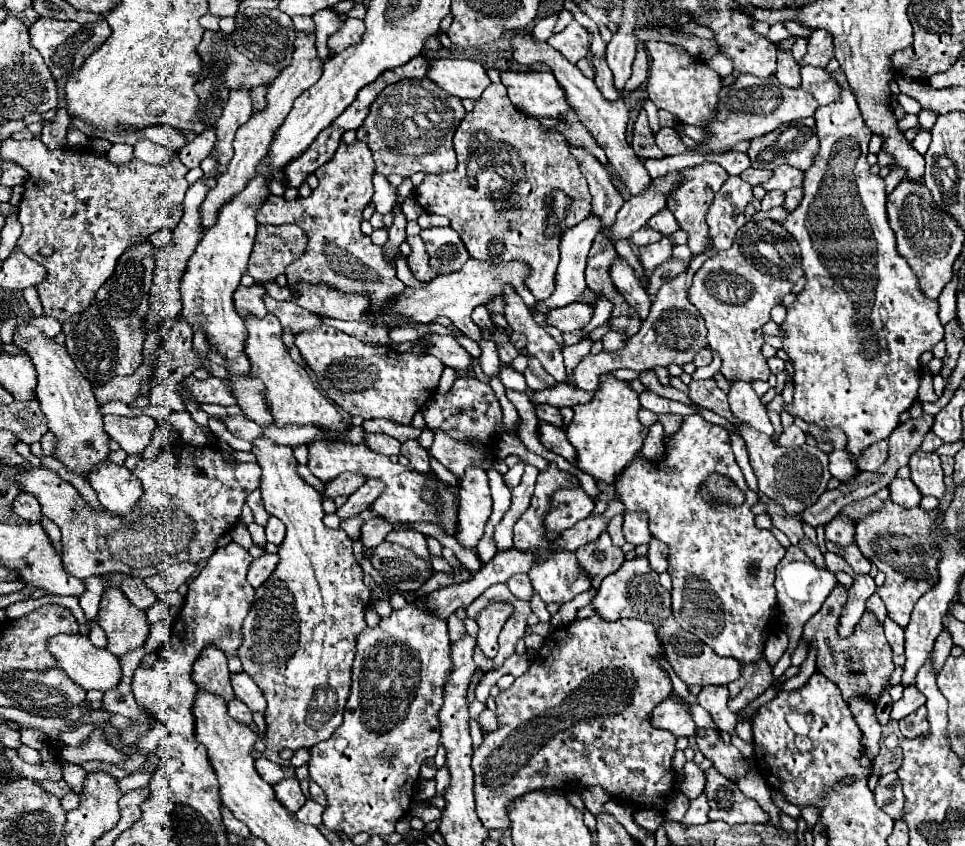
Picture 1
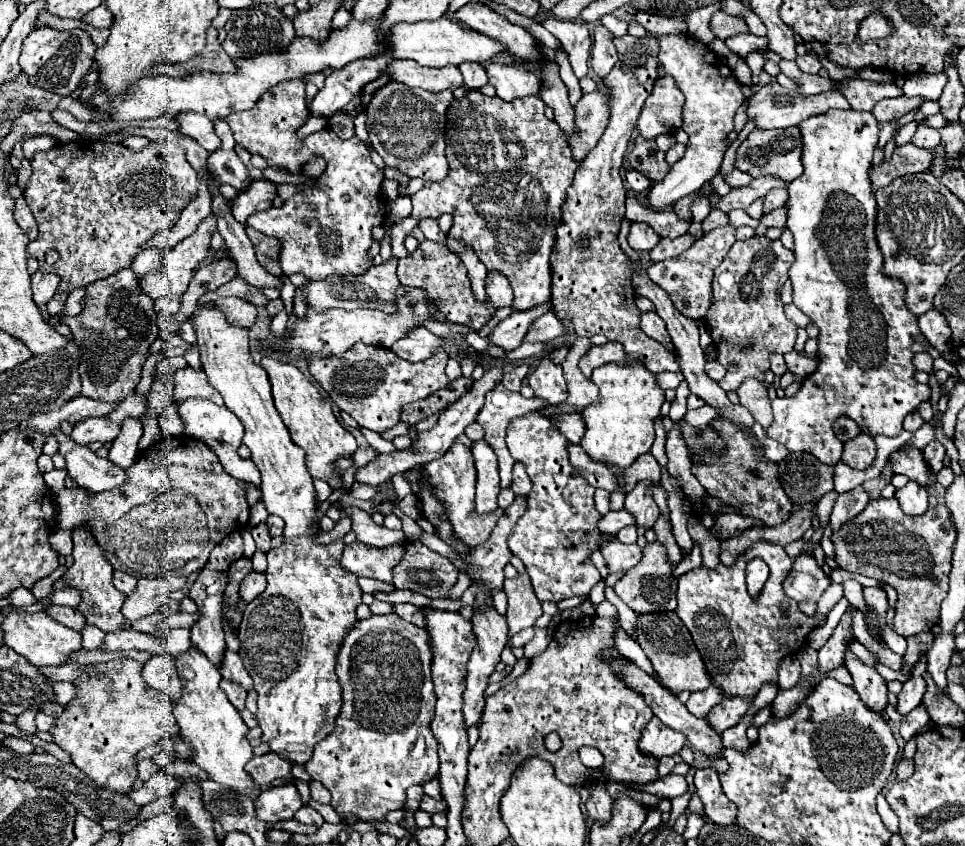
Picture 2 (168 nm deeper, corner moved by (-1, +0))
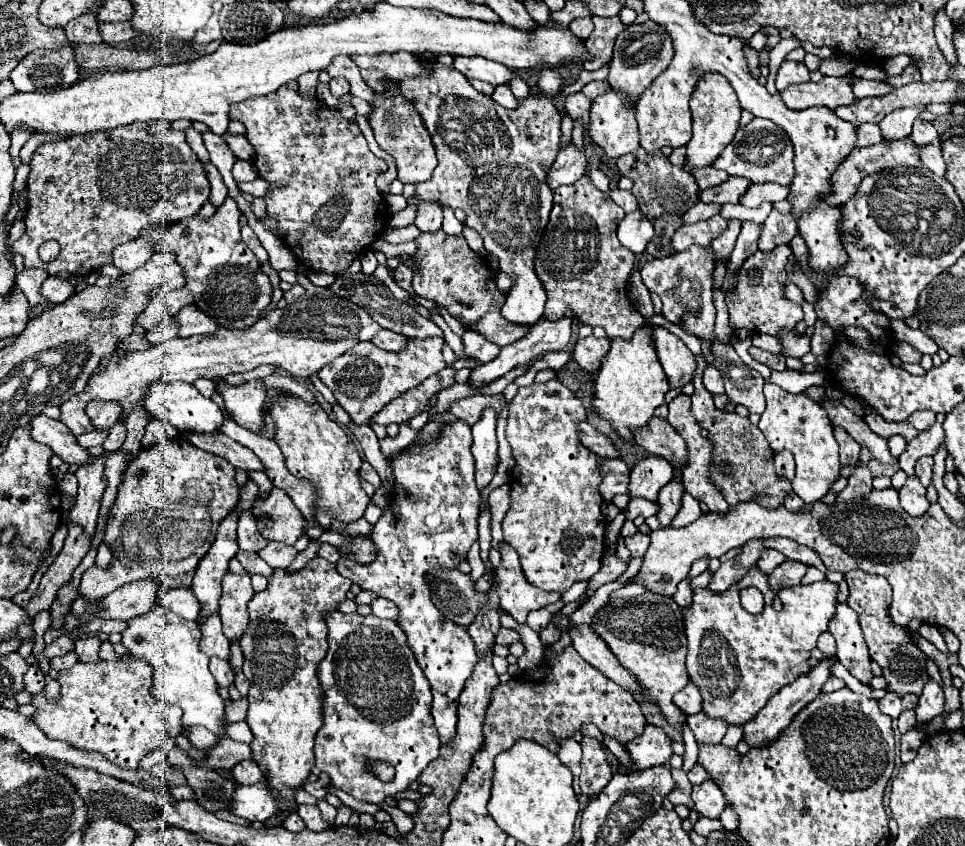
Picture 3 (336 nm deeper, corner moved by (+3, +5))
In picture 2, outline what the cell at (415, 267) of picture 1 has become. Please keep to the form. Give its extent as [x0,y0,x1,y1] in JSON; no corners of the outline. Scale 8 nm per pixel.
[398,240,496,332]

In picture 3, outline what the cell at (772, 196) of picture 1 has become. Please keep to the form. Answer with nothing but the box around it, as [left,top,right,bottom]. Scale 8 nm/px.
[740,183,790,207]

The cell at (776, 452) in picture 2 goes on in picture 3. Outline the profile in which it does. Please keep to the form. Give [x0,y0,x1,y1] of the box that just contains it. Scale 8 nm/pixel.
[774,451,794,481]

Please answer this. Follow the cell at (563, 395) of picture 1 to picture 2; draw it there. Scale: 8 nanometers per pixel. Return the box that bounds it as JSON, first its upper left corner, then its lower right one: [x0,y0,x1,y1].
[476,382,544,488]

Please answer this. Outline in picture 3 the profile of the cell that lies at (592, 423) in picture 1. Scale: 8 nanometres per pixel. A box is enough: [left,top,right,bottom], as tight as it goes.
[592,323,670,441]

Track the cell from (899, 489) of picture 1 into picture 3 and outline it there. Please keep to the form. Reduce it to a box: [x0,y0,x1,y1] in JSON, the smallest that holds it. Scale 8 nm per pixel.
[900,477,930,517]

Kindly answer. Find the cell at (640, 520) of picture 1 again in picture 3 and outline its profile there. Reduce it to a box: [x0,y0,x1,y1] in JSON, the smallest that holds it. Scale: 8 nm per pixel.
[630,457,674,501]

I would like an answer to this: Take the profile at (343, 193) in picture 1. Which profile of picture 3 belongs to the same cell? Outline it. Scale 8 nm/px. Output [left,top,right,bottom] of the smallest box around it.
[230,81,388,275]

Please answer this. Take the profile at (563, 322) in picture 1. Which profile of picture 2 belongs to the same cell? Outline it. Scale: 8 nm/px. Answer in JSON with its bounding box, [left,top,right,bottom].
[526,310,566,342]

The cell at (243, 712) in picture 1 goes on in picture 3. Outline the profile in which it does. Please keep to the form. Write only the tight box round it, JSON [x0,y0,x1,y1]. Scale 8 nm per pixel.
[210,657,234,687]

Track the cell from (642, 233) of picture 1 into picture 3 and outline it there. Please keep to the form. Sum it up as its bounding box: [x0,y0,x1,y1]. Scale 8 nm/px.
[618,211,654,253]

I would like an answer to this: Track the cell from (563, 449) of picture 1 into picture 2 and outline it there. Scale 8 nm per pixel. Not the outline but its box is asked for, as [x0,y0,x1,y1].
[568,444,618,492]

